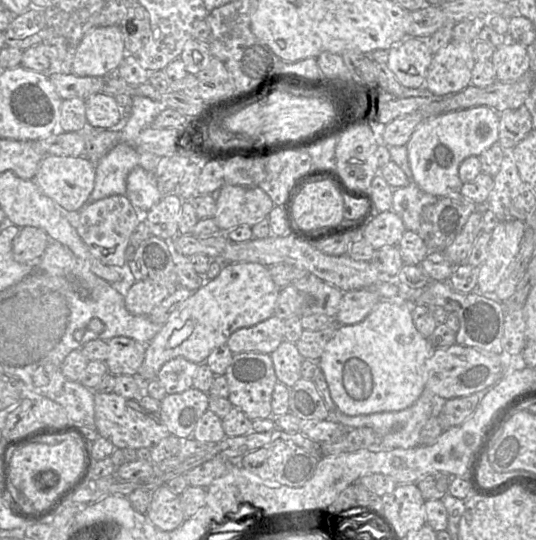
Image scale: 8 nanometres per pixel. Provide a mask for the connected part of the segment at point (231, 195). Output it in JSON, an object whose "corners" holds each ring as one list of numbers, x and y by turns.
{"corners":[[223,185,216,193,216,212,213,219,221,230,253,225,266,220,276,205,260,188]]}

